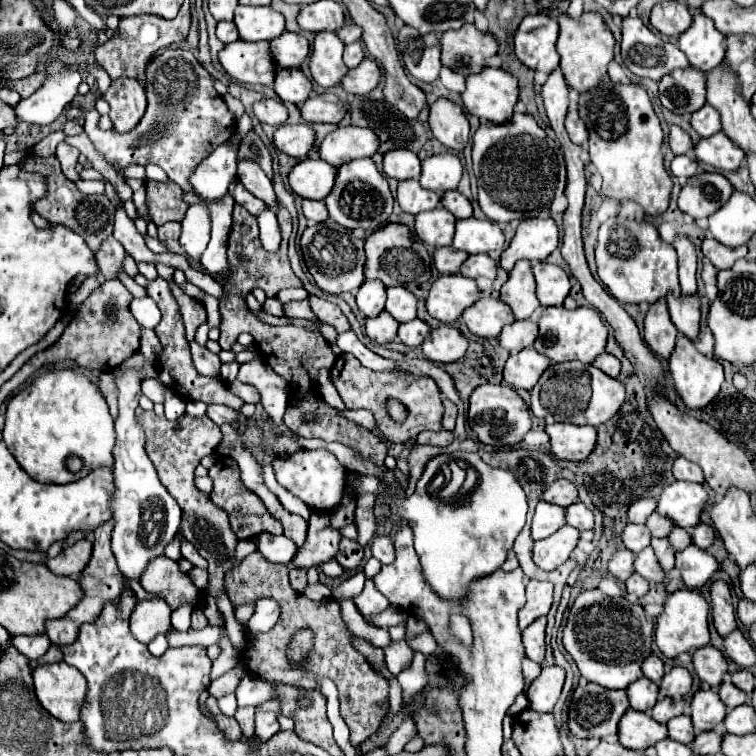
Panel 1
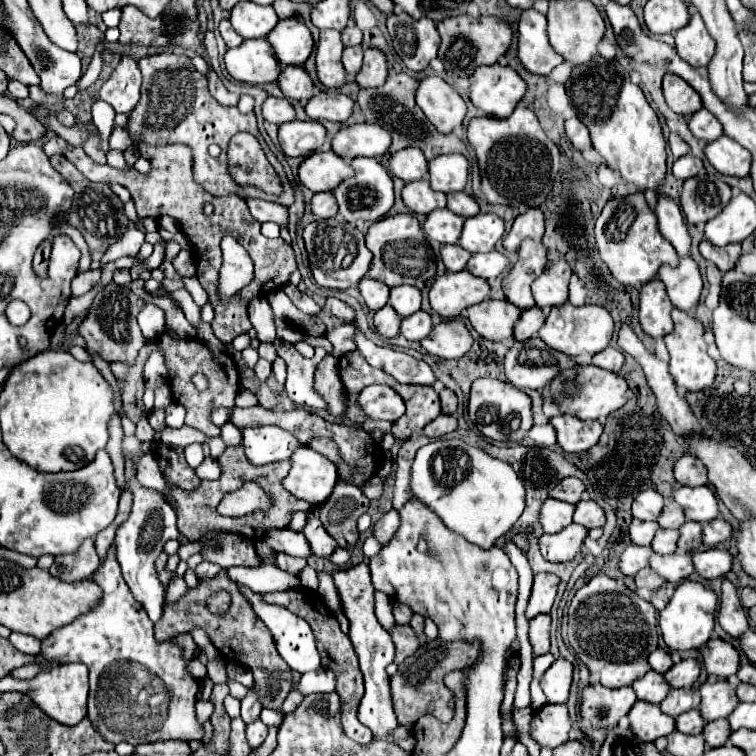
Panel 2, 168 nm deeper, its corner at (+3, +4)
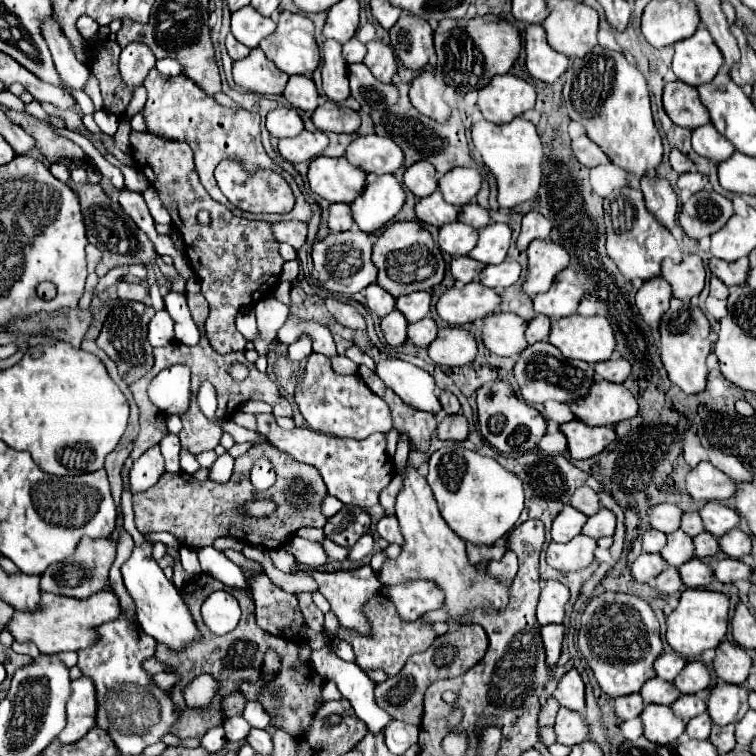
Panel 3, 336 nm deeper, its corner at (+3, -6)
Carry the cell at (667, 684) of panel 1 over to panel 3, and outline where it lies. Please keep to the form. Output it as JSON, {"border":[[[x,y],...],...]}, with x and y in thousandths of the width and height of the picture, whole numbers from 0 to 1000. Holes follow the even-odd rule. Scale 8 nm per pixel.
{"border":[[[918,873],[918,876],[910,876],[905,884],[902,884],[902,892],[897,892],[897,897],[892,899],[892,907],[902,915],[902,918],[921,918],[921,915],[929,915],[931,910],[937,910],[939,905],[939,889],[937,884]]]}

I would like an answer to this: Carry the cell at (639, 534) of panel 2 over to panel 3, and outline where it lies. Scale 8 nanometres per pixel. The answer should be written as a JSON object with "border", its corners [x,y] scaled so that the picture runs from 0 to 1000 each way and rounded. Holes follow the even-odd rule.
{"border":[[[854,701],[849,706],[849,728],[852,730],[873,730],[881,720],[881,706],[870,701]]]}

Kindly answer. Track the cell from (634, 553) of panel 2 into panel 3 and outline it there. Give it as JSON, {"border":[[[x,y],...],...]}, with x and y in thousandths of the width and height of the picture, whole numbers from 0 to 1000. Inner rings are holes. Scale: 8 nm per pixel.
{"border":[[[847,733],[836,746],[836,765],[841,770],[860,772],[876,754],[881,751],[881,743],[873,733]]]}

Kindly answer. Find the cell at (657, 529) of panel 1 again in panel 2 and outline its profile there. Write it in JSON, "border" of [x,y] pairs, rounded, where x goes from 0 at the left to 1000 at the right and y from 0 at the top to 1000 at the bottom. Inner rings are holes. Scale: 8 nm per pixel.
{"border":[[[881,664],[881,672],[876,675],[876,683],[870,685],[870,693],[876,698],[899,698],[907,690],[905,675],[894,664]]]}

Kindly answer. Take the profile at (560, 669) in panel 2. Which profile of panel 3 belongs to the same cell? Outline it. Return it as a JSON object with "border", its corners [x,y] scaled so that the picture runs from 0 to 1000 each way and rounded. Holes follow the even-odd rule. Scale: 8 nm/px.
{"border":[[[751,886],[743,899],[738,902],[735,913],[733,913],[733,926],[754,939],[762,942],[772,942],[772,902],[765,892],[765,886]]]}

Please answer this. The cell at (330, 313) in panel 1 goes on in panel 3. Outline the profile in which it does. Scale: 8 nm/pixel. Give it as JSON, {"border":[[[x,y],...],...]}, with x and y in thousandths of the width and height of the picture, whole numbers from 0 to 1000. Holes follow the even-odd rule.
{"border":[[[431,394],[431,407],[444,421],[444,426],[450,426],[452,431],[474,434],[474,437],[484,434],[479,415],[474,415],[474,410],[466,407],[463,402],[455,402],[455,399],[444,397],[444,394]]]}

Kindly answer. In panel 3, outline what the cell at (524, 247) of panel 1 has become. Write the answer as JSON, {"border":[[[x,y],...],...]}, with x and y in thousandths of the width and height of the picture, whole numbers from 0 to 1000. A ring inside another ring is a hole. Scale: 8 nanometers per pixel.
{"border":[[[698,280],[690,288],[690,304],[688,304],[688,312],[683,317],[683,328],[696,331],[704,317],[722,315],[728,310],[728,302],[730,302],[728,294],[714,280]]]}

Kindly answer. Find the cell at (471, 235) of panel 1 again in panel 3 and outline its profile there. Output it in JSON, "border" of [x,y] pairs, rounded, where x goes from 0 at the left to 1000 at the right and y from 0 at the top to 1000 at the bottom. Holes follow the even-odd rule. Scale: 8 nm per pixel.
{"border":[[[648,296],[632,307],[632,320],[619,339],[638,349],[661,349],[675,328],[675,312],[669,296]]]}

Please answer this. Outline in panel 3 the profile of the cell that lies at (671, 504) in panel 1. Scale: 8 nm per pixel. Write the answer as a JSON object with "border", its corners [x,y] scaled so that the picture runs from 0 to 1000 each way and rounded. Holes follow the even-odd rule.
{"border":[[[934,664],[926,675],[923,675],[926,685],[929,685],[929,693],[931,693],[931,701],[944,706],[947,712],[968,698],[976,696],[976,677],[968,675],[968,672],[960,672],[955,669],[952,664]]]}

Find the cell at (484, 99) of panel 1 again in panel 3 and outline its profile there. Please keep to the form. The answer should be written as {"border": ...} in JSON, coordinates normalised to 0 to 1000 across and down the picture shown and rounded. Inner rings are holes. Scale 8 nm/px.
{"border":[[[677,98],[653,101],[646,114],[632,119],[632,143],[651,164],[677,161],[683,153],[706,143],[706,132],[706,114]]]}

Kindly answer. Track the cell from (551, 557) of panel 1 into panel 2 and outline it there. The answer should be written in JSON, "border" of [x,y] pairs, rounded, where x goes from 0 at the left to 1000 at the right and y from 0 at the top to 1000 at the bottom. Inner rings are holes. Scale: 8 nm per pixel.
{"border":[[[754,693],[743,704],[720,706],[714,712],[714,730],[725,743],[759,741],[759,735],[767,730],[767,722],[775,709],[778,709],[778,701],[772,696]]]}

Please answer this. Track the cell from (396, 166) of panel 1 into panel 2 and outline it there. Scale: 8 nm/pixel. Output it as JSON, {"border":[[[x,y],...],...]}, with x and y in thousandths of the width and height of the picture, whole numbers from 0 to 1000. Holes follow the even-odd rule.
{"border":[[[534,196],[532,201],[519,204],[516,225],[534,241],[558,238],[566,233],[566,212],[561,209],[556,196]]]}

